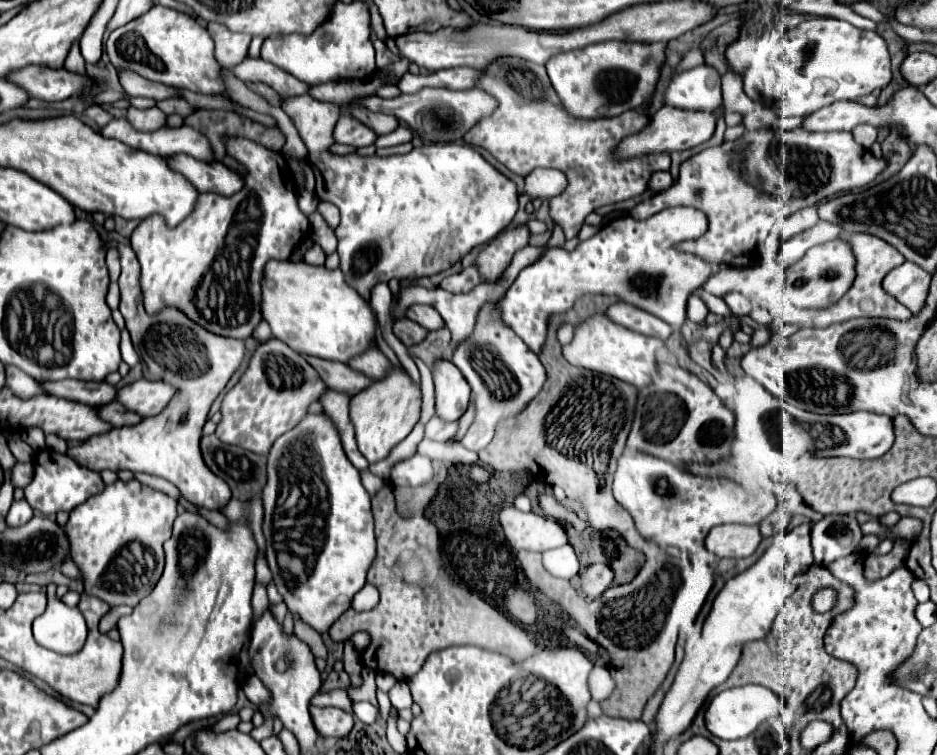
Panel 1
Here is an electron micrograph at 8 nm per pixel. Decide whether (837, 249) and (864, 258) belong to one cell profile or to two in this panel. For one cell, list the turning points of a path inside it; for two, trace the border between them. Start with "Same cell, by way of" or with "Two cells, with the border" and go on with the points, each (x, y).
Two cells, with the border (795, 306), (808, 309), (826, 308), (845, 295), (845, 292), (849, 290), (856, 276), (854, 269), (855, 257), (847, 244)

